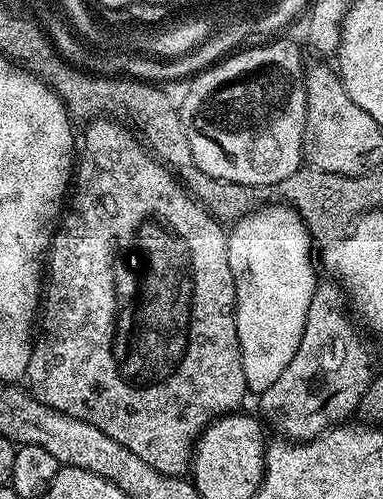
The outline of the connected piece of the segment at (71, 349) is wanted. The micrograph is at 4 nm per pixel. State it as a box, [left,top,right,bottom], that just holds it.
[25,117,247,477]

